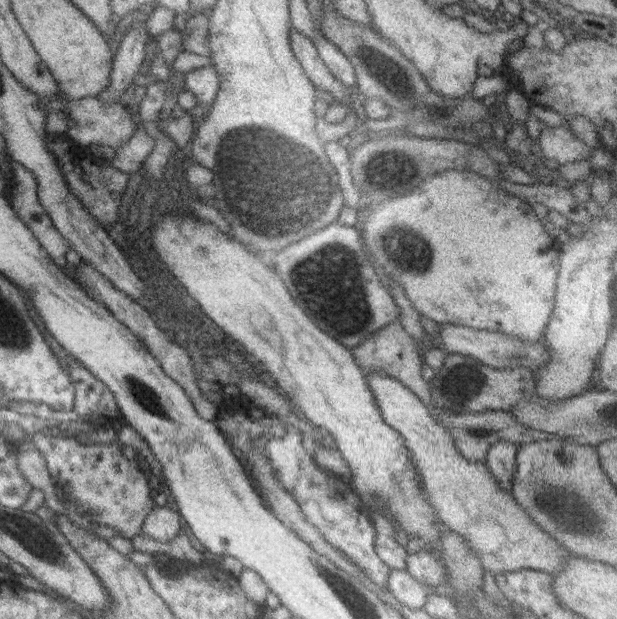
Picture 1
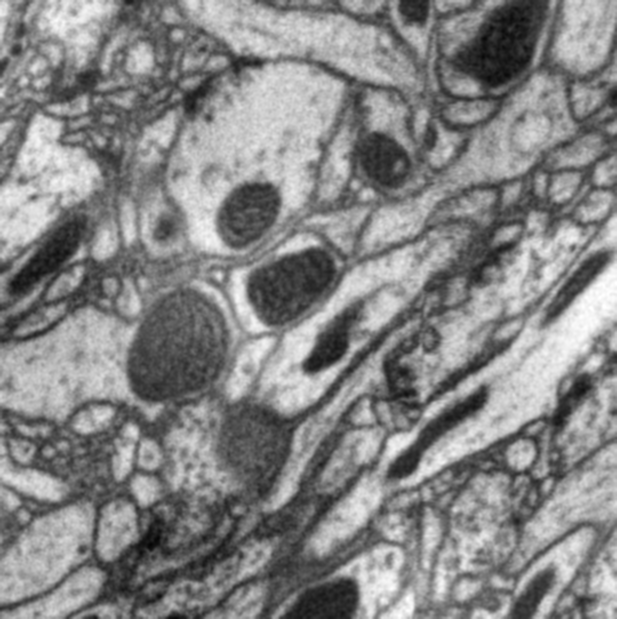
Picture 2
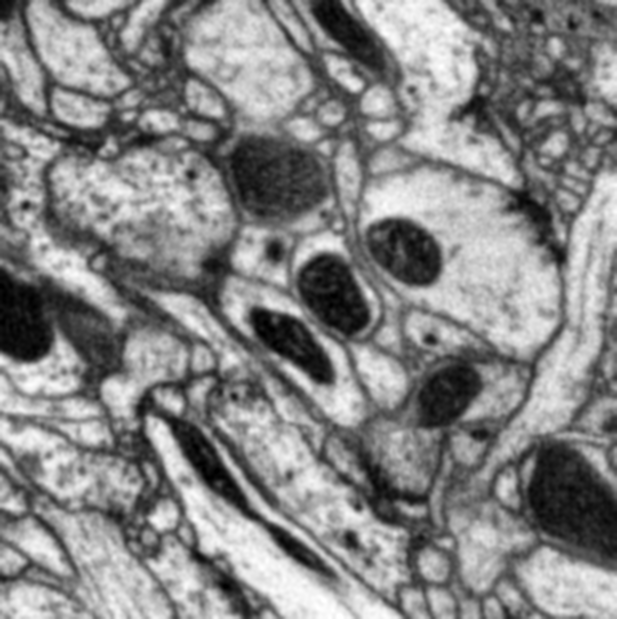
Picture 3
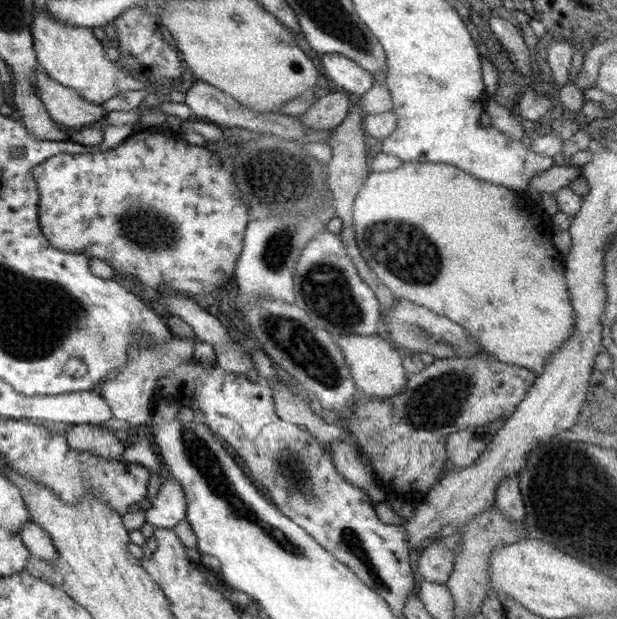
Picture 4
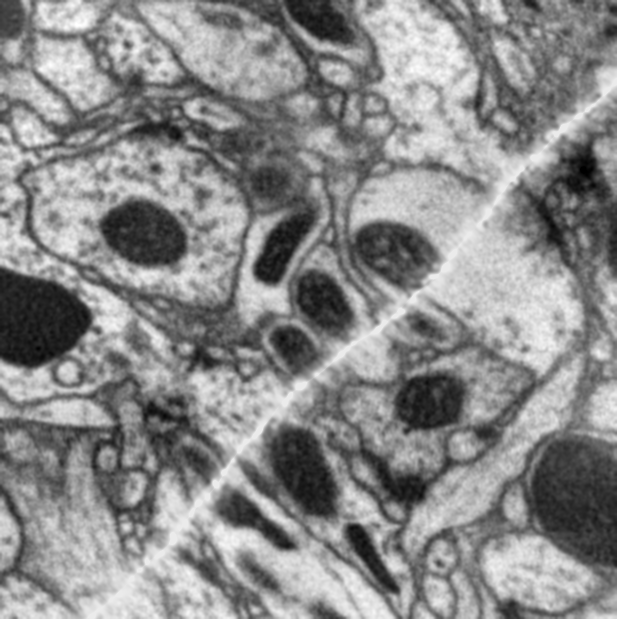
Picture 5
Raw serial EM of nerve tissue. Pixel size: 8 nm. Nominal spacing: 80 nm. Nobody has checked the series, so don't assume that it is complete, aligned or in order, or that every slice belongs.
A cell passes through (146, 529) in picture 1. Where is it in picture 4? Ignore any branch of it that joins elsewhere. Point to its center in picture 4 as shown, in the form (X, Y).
(168, 509)

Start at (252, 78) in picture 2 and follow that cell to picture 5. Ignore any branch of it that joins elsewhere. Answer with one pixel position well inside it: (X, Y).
(422, 236)

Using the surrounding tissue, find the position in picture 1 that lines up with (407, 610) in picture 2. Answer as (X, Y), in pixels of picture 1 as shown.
(7, 405)

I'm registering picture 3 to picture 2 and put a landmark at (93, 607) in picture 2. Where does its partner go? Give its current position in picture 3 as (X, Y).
(13, 91)

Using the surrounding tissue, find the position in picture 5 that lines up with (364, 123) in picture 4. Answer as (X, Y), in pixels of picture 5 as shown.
(360, 128)

